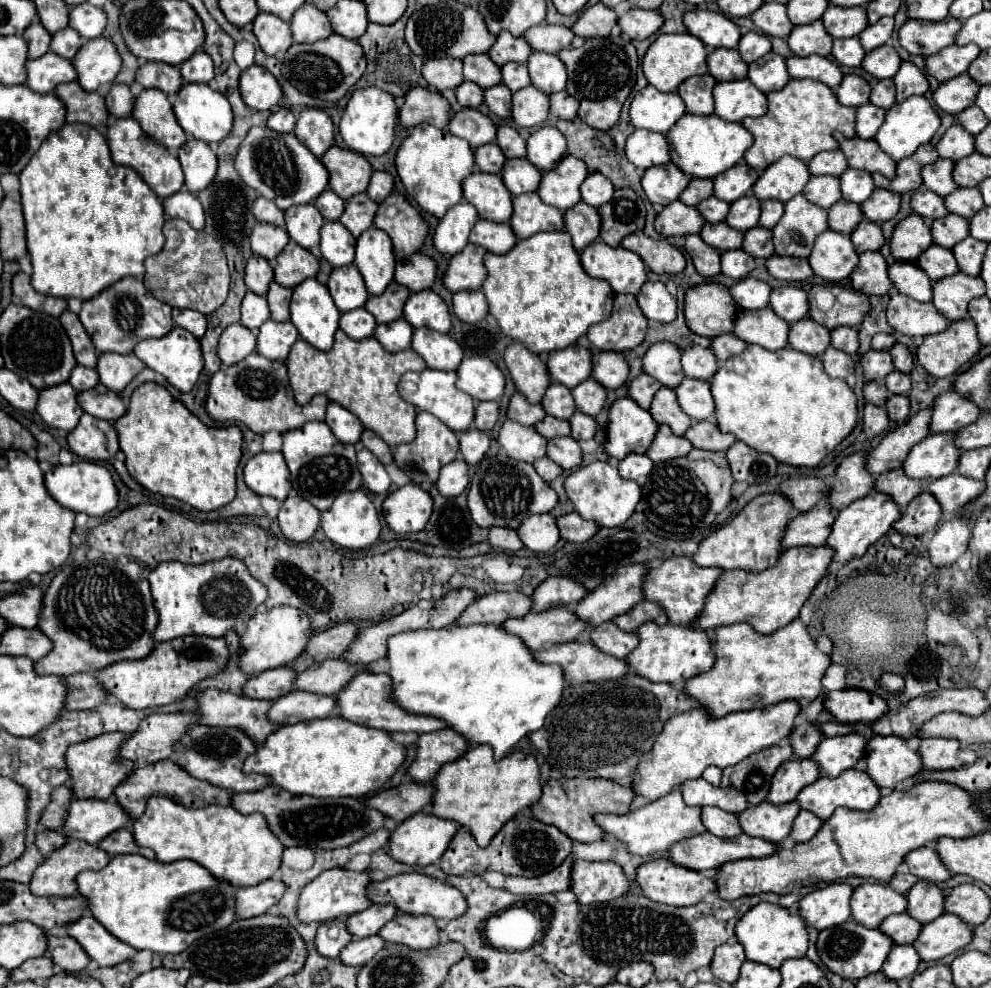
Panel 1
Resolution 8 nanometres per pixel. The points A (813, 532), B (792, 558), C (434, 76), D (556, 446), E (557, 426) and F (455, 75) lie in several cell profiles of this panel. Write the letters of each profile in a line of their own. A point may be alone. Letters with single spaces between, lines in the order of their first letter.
A
B
C F
D
E

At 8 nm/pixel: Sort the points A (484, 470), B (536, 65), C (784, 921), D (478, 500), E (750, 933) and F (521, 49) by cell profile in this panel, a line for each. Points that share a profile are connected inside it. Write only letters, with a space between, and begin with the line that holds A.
A D
B
C E
F

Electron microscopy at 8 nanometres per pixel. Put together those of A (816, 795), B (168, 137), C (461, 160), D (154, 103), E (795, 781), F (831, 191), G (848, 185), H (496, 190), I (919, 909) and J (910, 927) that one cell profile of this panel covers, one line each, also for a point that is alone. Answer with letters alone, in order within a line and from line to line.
A
B D
C
E
F
G
H
I
J

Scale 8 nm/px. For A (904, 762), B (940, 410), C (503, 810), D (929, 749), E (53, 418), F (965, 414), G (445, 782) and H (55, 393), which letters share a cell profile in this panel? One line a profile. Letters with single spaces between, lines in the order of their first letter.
A
B F
C G
D
E H

